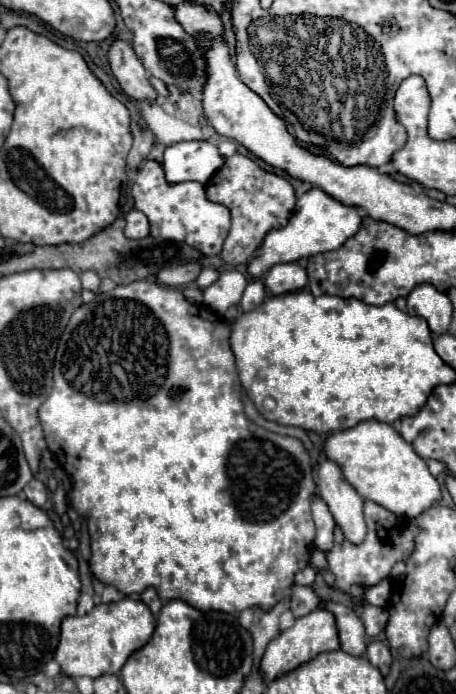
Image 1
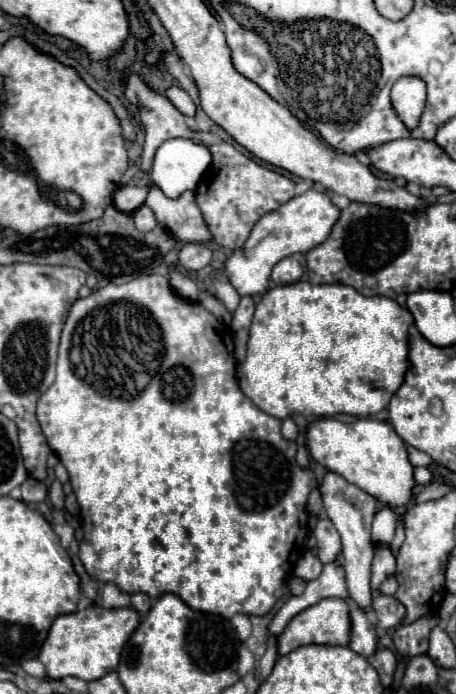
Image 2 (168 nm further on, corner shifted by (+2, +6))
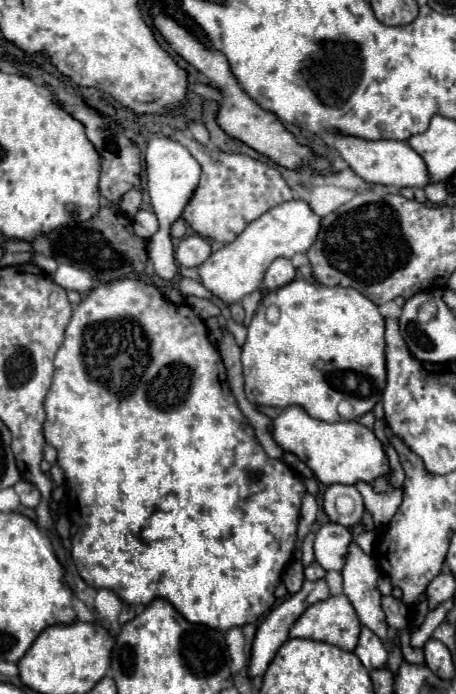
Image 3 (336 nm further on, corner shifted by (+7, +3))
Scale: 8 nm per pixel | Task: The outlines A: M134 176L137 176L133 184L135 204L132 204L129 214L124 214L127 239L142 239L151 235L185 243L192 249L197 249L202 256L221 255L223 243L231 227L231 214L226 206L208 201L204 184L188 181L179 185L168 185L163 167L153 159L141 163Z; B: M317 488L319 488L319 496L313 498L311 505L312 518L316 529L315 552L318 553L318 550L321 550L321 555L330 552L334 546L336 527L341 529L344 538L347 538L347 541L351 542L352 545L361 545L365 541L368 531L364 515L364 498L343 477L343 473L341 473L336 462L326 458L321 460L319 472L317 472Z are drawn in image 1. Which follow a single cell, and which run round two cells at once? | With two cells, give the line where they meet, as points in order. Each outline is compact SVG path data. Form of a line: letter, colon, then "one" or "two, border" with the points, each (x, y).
A: two, border (132, 207), (138, 209), (147, 218), (150, 234)
B: two, border (318, 497), (321, 498), (328, 508), (336, 526)

